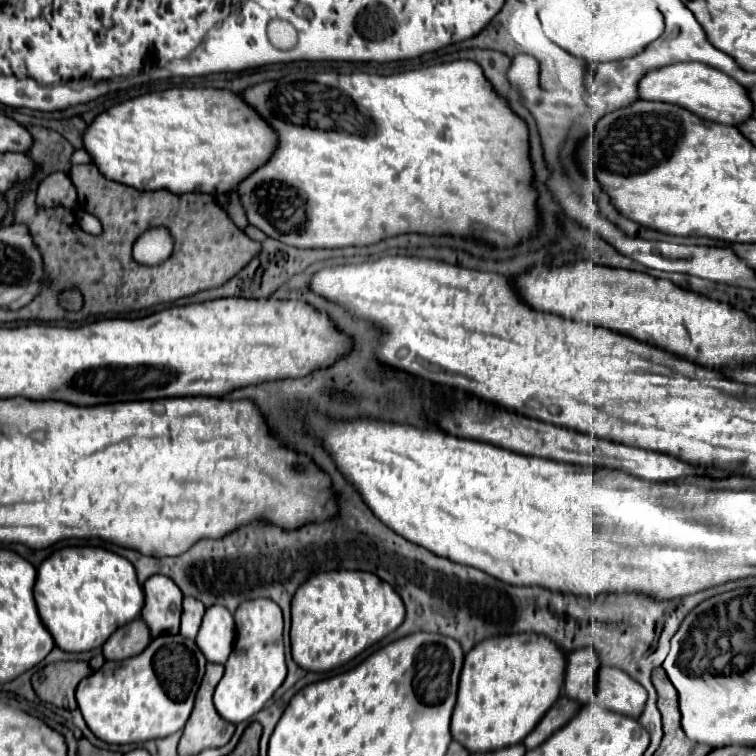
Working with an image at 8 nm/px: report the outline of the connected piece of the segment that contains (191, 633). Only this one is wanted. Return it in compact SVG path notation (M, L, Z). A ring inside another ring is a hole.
M185 596L182 600L182 622L180 622L180 634L184 638L196 638L202 616L204 616L204 604L191 596Z

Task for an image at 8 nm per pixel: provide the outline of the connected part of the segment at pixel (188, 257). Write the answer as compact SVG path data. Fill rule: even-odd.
M92 164L72 166L70 180L78 190L78 202L84 206L84 210L102 222L104 232L100 236L82 232L82 228L74 224L74 216L70 210L38 208L34 202L34 192L24 194L18 202L16 222L24 222L30 226L30 234L44 256L46 272L52 280L50 284L60 284L62 288L70 284L82 290L84 308L74 316L88 318L98 312L108 314L114 312L114 306L116 312L132 312L156 304L174 302L200 290L218 288L230 278L234 278L238 270L248 266L250 260L260 254L262 244L248 238L238 228L234 234L234 222L228 218L226 210L216 202L216 196L212 194L194 192L178 196L166 190L136 190L132 186L108 180ZM138 224L140 234L148 226L170 228L174 236L174 254L164 264L138 266L132 260L132 244L138 238Z

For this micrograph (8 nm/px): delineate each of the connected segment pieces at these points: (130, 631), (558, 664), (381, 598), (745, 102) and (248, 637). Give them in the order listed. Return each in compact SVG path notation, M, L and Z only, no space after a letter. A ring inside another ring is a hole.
M136 618L130 624L120 626L108 638L108 642L104 642L104 646L102 646L104 658L106 660L122 660L122 658L136 656L144 650L144 646L148 646L150 640L152 638L150 638L148 626L144 626L142 618Z
M544 634L492 636L478 642L464 660L458 702L452 714L452 738L470 752L490 752L520 744L558 700L566 656Z
M352 570L316 574L296 590L292 600L292 658L304 670L332 670L386 638L402 620L404 604L400 596L374 574Z
M678 62L660 70L652 70L652 74L646 74L640 80L640 98L676 104L704 120L728 126L740 126L754 114L754 104L744 86L740 86L734 78L726 76L724 72L698 62Z
M256 598L252 602L242 602L234 612L236 622L236 642L234 650L224 664L224 676L214 692L214 706L218 714L238 724L252 718L264 708L272 694L280 688L286 678L284 662L284 642L282 642L282 610L270 598Z

